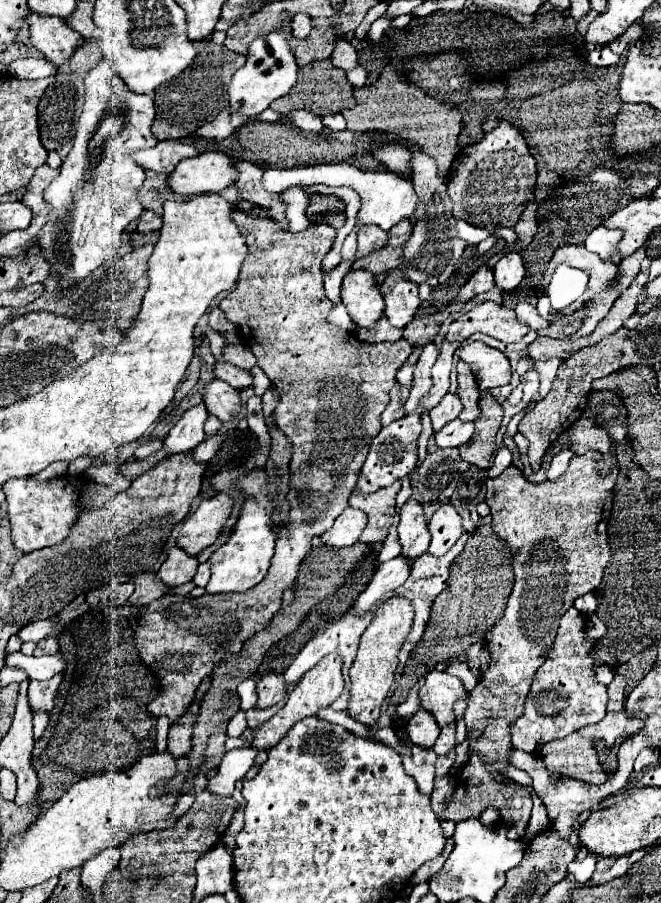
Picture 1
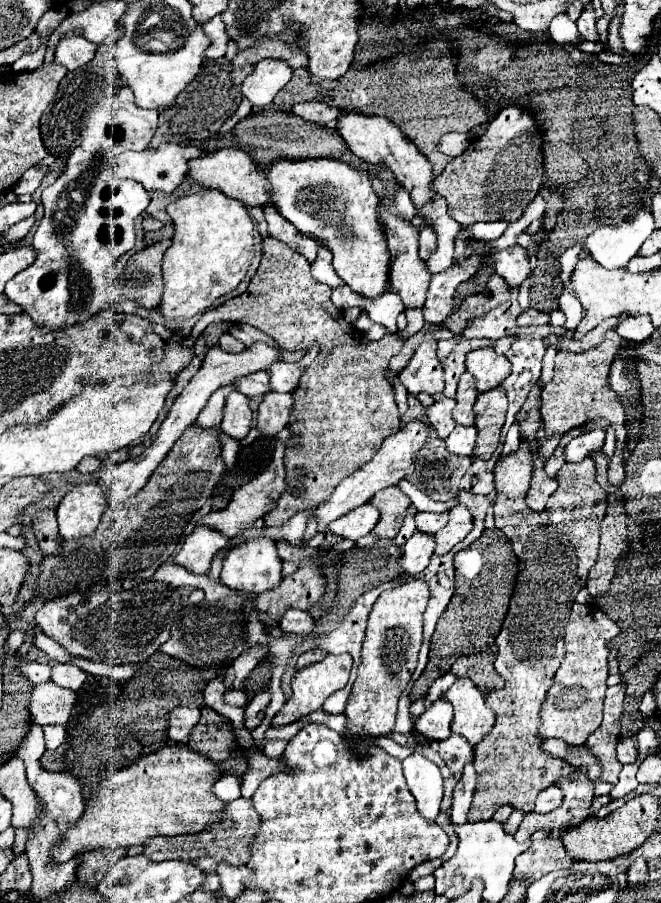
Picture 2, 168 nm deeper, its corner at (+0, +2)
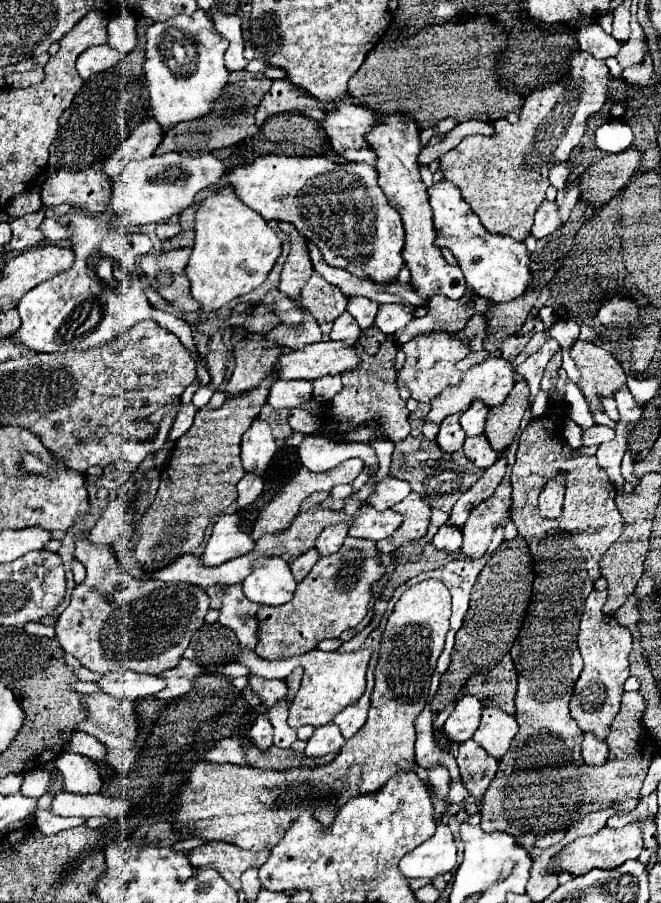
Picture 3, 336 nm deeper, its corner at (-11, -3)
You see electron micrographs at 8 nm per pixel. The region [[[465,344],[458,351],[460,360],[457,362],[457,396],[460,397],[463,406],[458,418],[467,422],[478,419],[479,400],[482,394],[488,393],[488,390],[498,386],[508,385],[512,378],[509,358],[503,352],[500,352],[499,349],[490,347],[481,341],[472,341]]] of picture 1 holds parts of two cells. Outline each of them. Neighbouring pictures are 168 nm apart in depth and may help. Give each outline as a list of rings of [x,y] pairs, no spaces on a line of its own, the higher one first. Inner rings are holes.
[[[481,341],[465,343],[459,348],[459,358],[468,364],[482,394],[511,382],[511,364],[507,355]]]
[[[461,359],[457,363],[457,396],[460,397],[463,406],[458,418],[464,422],[475,421],[479,416],[479,400],[482,391],[478,389],[478,383],[470,366]]]

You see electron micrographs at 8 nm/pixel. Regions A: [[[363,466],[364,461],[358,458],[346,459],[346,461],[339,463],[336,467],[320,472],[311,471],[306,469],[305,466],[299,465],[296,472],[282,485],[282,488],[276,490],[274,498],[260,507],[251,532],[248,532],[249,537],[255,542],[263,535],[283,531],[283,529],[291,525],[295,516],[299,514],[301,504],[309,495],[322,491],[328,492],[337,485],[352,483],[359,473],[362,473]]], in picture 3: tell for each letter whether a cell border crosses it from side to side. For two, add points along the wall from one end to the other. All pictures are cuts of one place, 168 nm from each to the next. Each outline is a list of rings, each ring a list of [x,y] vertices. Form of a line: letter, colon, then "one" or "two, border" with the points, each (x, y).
A: one

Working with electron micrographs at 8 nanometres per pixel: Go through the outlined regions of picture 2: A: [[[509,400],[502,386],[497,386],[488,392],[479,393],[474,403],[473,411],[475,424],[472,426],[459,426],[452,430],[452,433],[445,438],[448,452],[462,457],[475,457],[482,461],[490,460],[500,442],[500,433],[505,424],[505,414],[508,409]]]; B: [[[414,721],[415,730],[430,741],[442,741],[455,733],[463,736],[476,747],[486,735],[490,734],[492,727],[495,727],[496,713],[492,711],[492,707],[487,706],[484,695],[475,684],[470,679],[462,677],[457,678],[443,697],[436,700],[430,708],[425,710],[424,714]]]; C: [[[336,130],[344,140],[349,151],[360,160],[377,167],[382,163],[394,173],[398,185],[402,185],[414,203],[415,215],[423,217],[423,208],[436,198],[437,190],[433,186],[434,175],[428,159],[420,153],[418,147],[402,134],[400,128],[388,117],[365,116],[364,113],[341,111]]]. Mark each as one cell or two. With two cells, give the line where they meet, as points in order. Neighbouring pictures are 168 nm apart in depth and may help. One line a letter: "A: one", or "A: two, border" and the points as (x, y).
A: two, border (473, 424), (476, 428), (473, 456)
B: two, border (442, 697), (453, 708), (450, 727), (453, 732)
C: one

